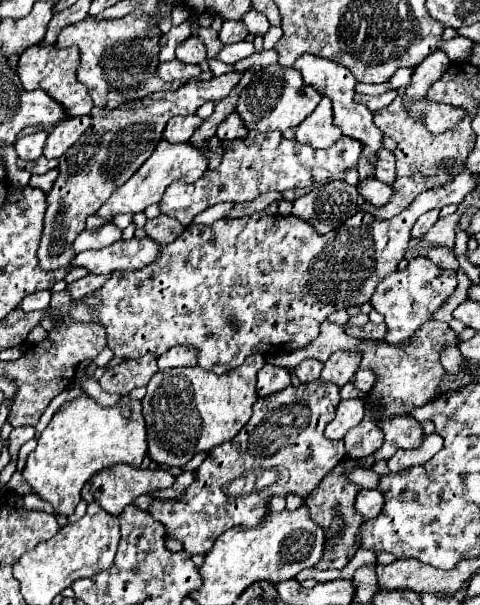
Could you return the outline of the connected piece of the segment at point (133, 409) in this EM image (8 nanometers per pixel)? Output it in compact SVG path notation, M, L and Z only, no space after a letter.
M78 396L74 400L64 402L58 408L58 412L52 416L50 424L44 428L44 432L38 438L36 450L28 454L28 462L26 462L22 476L28 480L28 484L36 490L36 494L42 500L54 506L58 514L70 516L76 504L80 502L80 490L88 482L90 476L94 476L98 470L106 466L114 466L120 462L130 464L130 466L140 466L144 456L146 456L146 426L142 418L140 400L132 400L130 396L120 396L120 400L114 406L104 408L96 404L96 400L90 396Z

